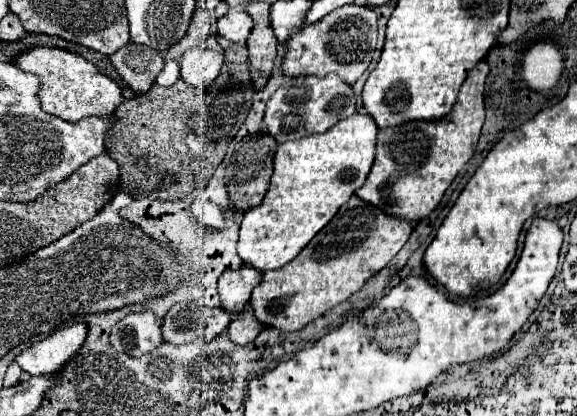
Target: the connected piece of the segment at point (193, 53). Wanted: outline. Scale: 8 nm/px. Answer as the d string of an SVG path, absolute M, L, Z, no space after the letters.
M193 48L181 56L181 80L193 88L209 88L223 64L223 54L207 48Z

